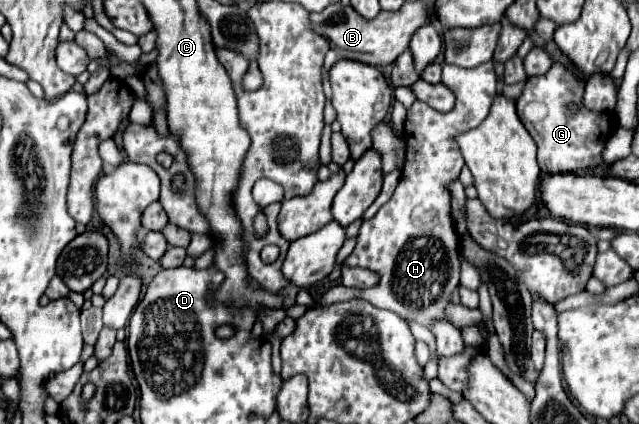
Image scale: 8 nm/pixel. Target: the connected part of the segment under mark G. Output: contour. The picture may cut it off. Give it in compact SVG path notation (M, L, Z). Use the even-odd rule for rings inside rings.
M554 63L548 73L530 77L524 93L518 97L520 121L532 135L538 135L538 165L544 173L592 171L604 163L602 145L606 145L606 137L614 133L618 121L614 113L592 111L584 107L584 87L586 81L574 69ZM570 105L576 105L576 111L570 111Z

